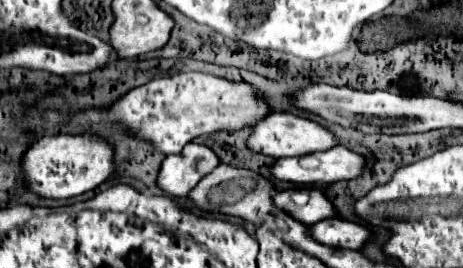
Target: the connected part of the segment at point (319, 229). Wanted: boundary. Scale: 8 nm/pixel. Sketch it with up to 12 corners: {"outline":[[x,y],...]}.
{"outline":[[336,217],[310,225],[306,233],[326,247],[360,249],[364,227]]}

